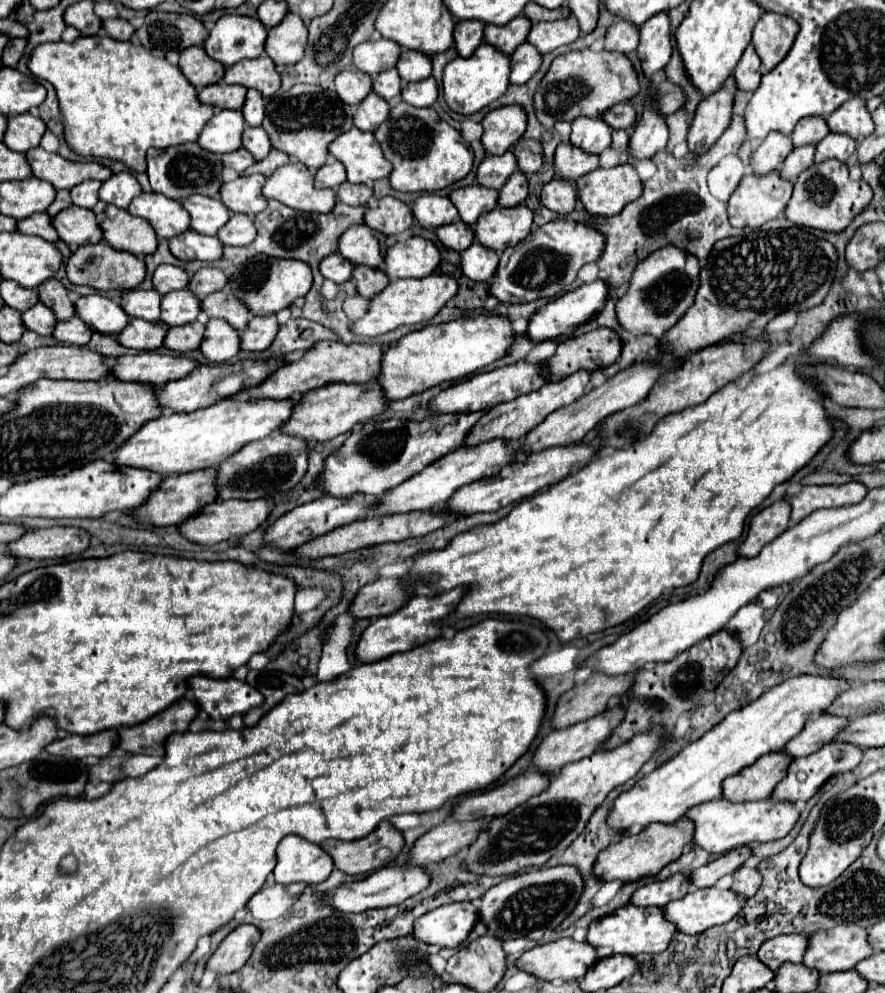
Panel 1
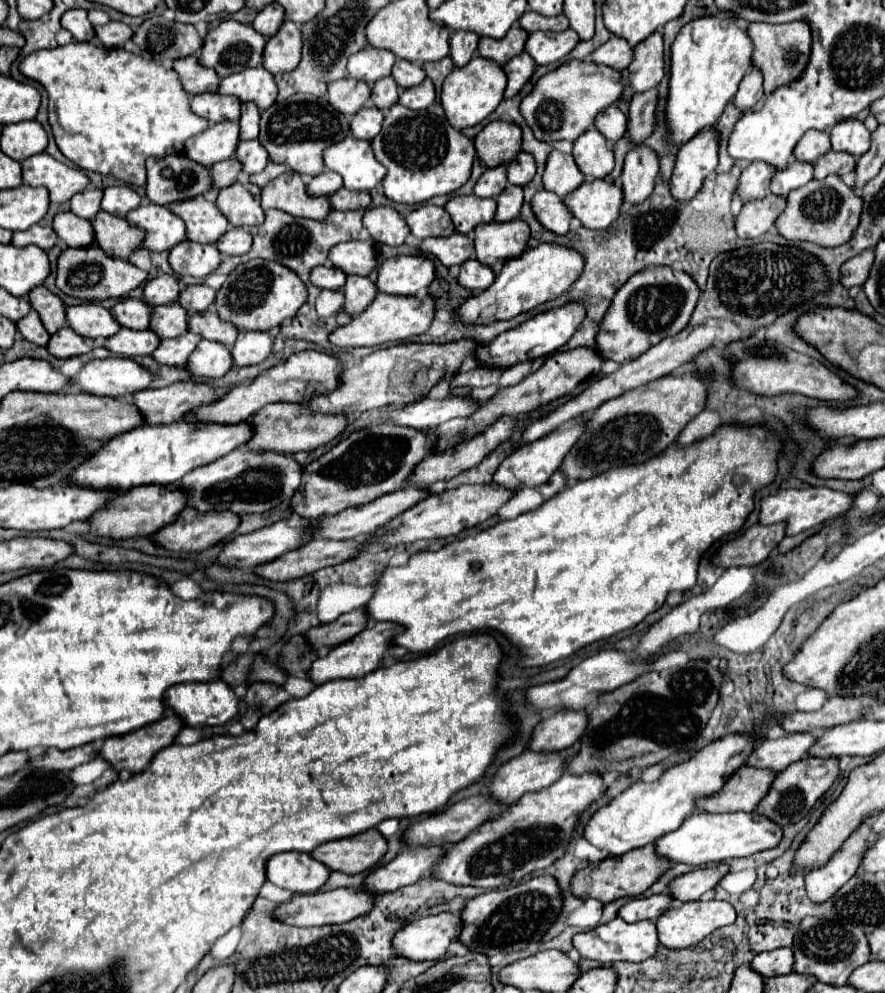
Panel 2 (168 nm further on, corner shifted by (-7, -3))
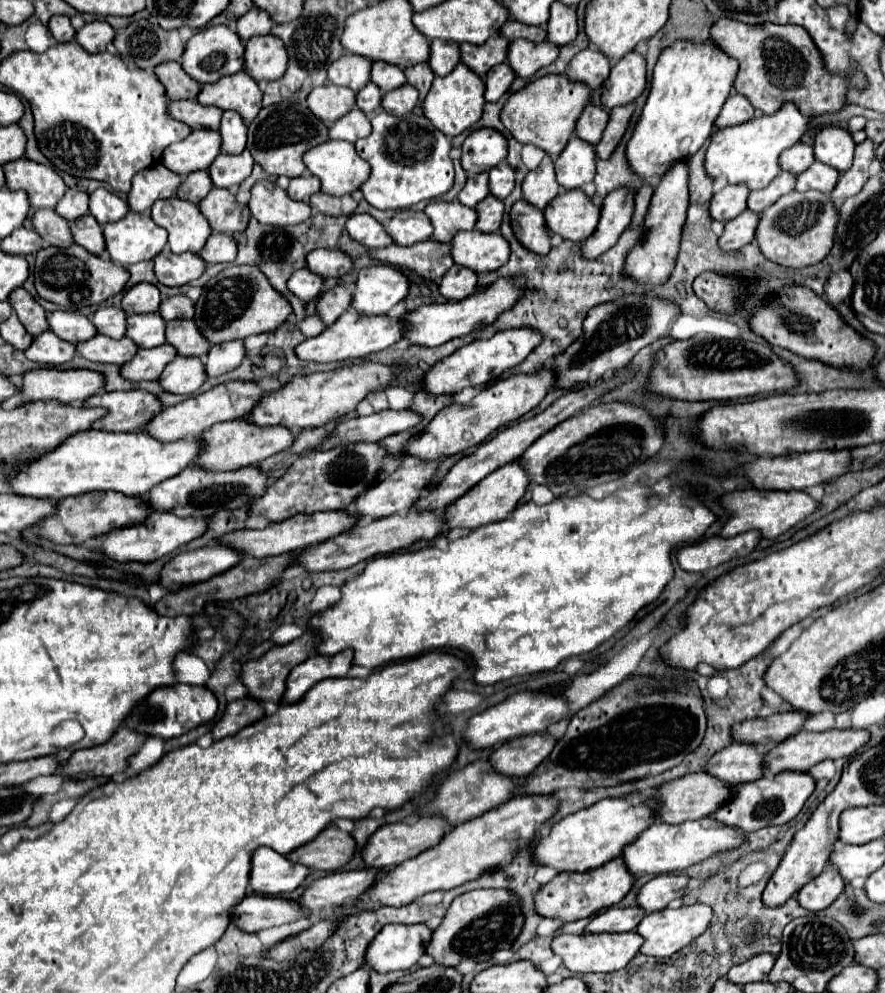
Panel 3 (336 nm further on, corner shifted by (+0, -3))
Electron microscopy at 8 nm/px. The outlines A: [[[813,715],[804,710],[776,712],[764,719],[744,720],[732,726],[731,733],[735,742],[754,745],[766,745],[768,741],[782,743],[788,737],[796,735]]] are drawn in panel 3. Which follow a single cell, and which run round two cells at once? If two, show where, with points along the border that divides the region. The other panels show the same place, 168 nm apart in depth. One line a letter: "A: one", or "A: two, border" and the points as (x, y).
A: one

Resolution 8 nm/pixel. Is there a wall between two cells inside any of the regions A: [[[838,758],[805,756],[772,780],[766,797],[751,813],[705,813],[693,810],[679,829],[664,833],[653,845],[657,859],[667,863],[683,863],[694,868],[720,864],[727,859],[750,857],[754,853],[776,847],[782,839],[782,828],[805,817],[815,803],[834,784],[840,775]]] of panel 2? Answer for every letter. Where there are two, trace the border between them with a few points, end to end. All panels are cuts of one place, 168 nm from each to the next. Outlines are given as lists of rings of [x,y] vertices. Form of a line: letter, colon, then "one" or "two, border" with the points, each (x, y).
A: two, border (755, 811), (772, 820), (781, 828)

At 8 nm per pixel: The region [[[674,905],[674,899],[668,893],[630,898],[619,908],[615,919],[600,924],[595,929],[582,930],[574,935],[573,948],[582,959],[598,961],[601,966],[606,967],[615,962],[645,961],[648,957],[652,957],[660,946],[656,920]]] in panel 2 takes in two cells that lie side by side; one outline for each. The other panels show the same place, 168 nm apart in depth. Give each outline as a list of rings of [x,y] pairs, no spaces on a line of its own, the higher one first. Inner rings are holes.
[[[668,893],[630,898],[619,908],[617,917],[623,919],[625,923],[638,923],[645,920],[656,922],[660,915],[674,905],[674,899]]]
[[[615,917],[611,921],[600,924],[595,929],[582,930],[573,937],[573,948],[582,959],[598,961],[601,966],[609,967],[615,962],[645,961],[656,953],[659,938],[654,921],[641,921],[638,923],[625,923],[623,919]]]

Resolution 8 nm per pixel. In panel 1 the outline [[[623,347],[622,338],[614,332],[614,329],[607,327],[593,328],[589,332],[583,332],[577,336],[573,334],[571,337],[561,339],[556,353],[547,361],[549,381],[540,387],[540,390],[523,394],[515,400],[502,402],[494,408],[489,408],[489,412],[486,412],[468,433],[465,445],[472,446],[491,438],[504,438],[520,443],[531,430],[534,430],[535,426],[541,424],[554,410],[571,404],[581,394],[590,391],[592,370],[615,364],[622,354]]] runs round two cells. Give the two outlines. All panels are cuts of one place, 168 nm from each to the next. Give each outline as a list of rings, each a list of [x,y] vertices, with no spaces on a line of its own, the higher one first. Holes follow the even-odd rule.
[[[607,327],[593,328],[589,332],[583,332],[577,336],[573,334],[571,337],[565,337],[565,339],[561,339],[557,346],[556,353],[547,361],[549,365],[549,381],[560,380],[578,370],[592,371],[613,365],[620,358],[623,347],[624,341],[622,338],[614,332],[614,329]]]
[[[578,370],[560,380],[548,381],[544,386],[540,387],[540,390],[523,394],[523,396],[519,396],[515,400],[502,402],[502,404],[496,405],[494,408],[489,408],[489,412],[486,412],[468,433],[465,445],[472,446],[475,443],[484,442],[491,438],[504,438],[520,443],[531,430],[534,430],[535,426],[541,424],[554,410],[571,404],[581,394],[590,391],[592,388],[590,374],[592,374],[592,371]]]

